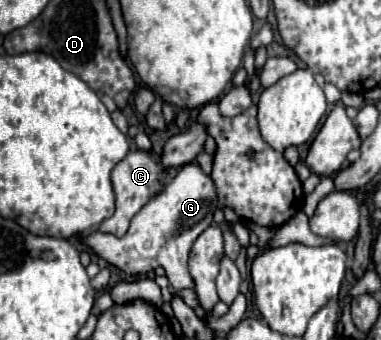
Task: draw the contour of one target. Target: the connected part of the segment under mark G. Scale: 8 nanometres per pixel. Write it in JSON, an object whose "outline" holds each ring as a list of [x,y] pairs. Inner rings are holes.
{"outline":[[[192,162],[182,166],[182,170],[150,200],[132,220],[128,232],[124,238],[94,232],[86,238],[86,244],[98,252],[104,260],[118,266],[126,274],[148,274],[154,268],[162,266],[166,270],[166,276],[172,284],[172,288],[184,298],[184,302],[200,316],[204,318],[206,312],[200,308],[198,298],[194,294],[194,284],[188,272],[188,254],[194,244],[194,240],[212,224],[214,210],[218,208],[218,196],[214,180],[202,172],[202,168]]]}

